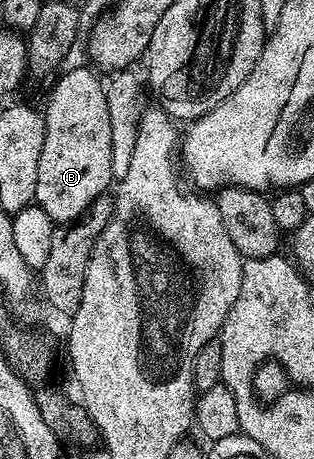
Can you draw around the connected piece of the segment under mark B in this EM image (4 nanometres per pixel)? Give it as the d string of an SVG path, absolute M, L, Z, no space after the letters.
M83 65L62 71L47 98L45 148L41 148L41 161L37 163L35 202L57 224L70 224L80 218L93 200L108 193L107 185L113 182L107 91L101 78L99 82L100 75L91 70Z

